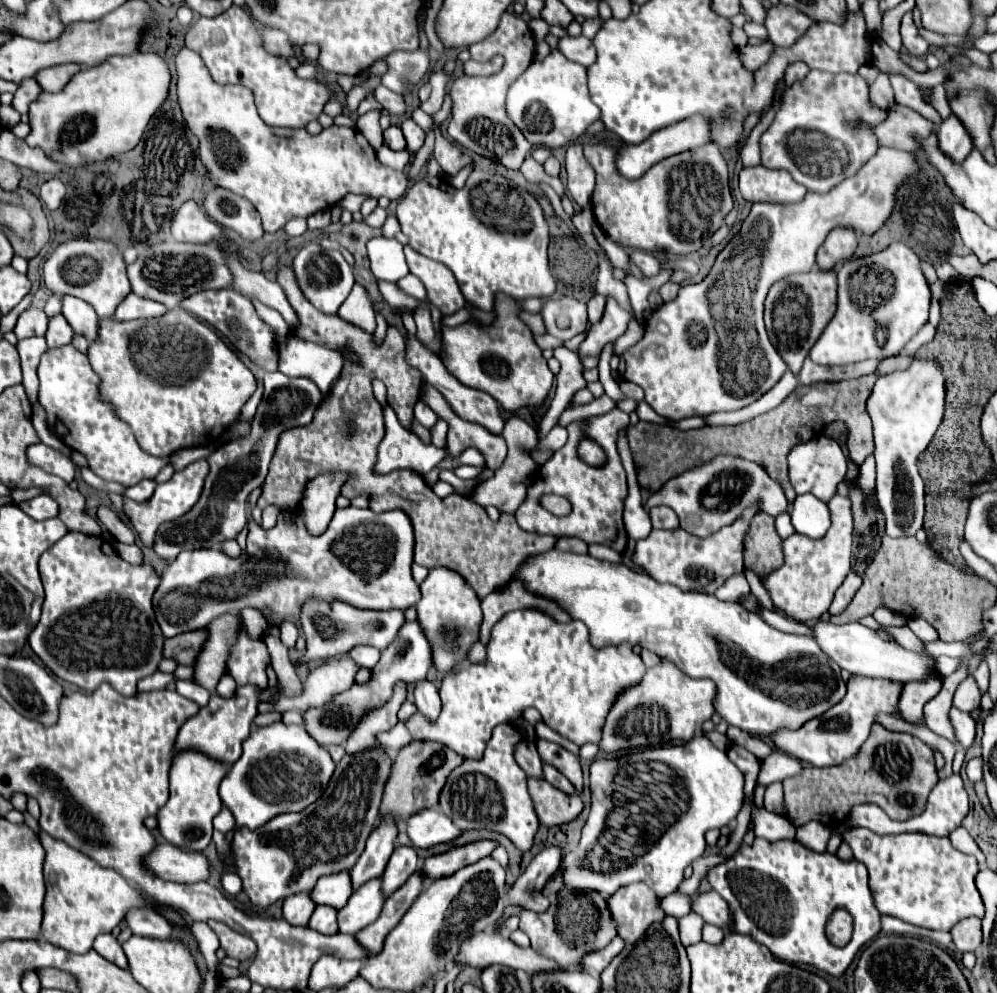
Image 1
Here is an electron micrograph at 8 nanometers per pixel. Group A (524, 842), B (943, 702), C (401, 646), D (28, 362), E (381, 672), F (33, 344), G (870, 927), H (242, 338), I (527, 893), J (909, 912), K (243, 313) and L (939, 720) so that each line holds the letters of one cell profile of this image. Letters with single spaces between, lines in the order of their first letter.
A
B L
C E
D F
G
H K
I
J

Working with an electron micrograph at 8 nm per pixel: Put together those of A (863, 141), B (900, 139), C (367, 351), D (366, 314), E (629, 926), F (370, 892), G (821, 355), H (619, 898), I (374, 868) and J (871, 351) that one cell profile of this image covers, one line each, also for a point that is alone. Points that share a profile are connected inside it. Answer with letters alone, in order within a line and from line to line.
A
B
C
D
E H
F
G J
I

